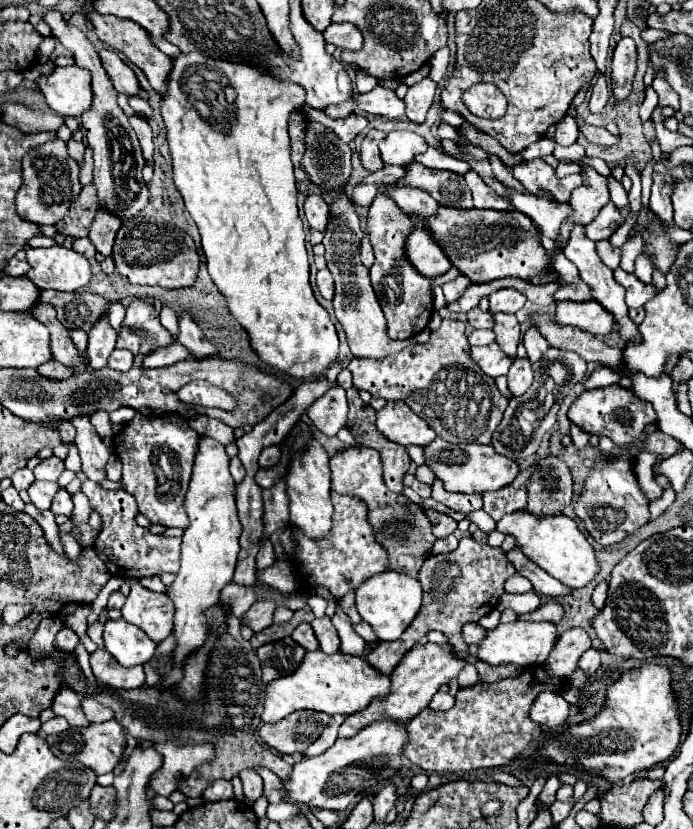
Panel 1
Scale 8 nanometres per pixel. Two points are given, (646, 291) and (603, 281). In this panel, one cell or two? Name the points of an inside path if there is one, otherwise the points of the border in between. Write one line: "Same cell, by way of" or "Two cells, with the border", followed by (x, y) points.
Two cells, with the border (614, 270), (615, 279), (619, 283), (621, 283), (621, 285), (623, 285), (623, 287), (625, 288), (625, 301), (628, 305), (628, 308)

